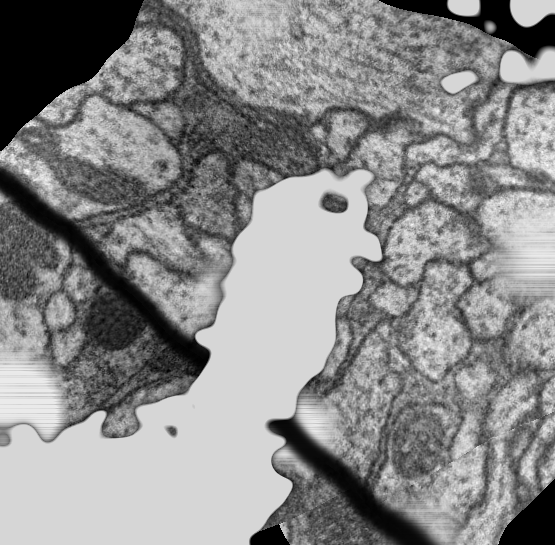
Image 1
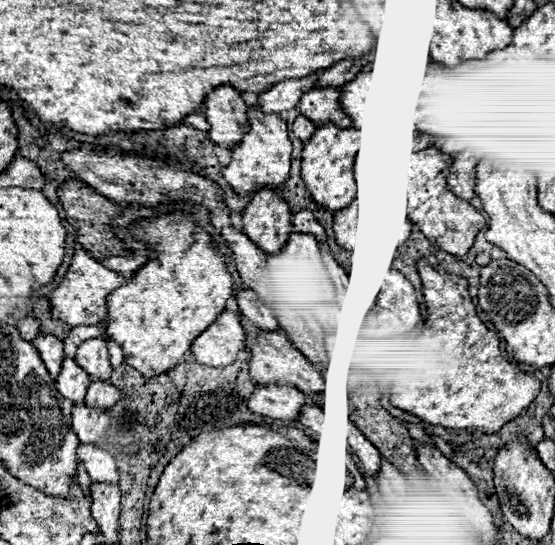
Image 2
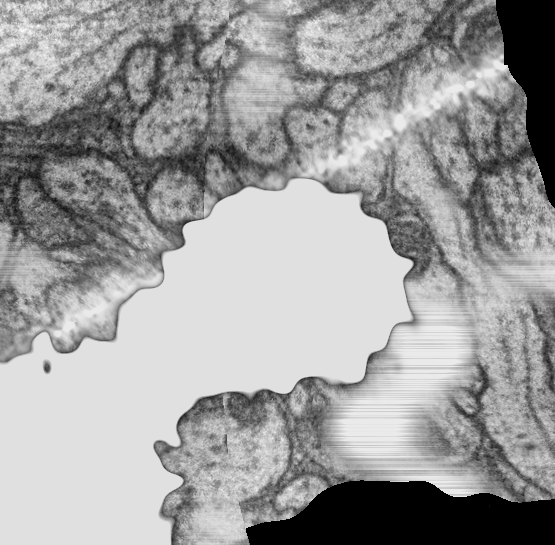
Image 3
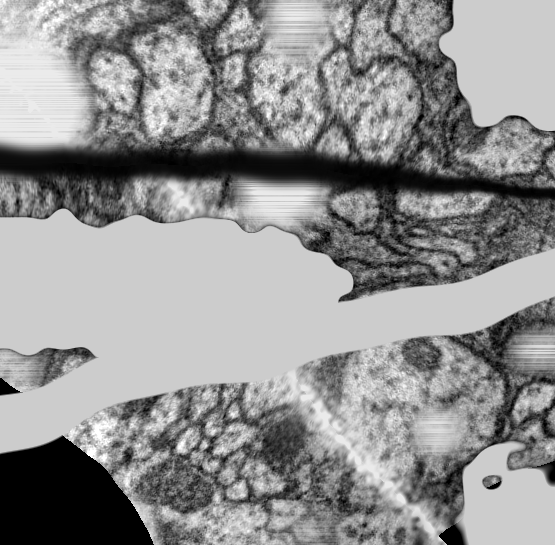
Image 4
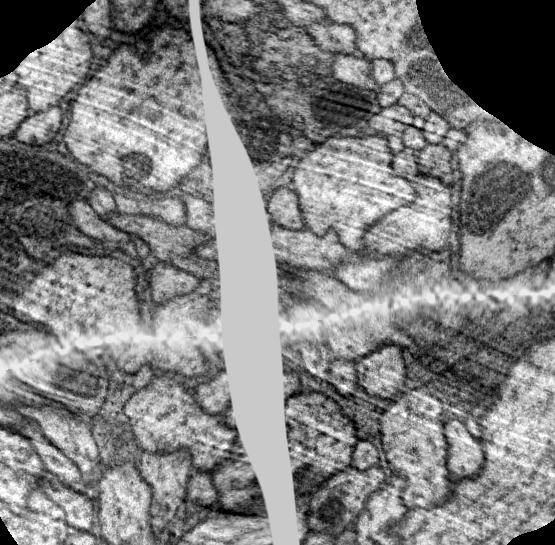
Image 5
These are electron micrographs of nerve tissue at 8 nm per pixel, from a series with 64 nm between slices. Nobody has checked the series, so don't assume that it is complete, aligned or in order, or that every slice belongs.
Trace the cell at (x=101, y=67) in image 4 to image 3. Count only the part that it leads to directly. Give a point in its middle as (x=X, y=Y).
(x=142, y=70)

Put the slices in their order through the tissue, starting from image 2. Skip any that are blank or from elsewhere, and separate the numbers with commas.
2, 3, 1, 5, 4

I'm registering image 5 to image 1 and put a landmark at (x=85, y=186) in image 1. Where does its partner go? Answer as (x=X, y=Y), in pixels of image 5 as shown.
(x=495, y=183)

